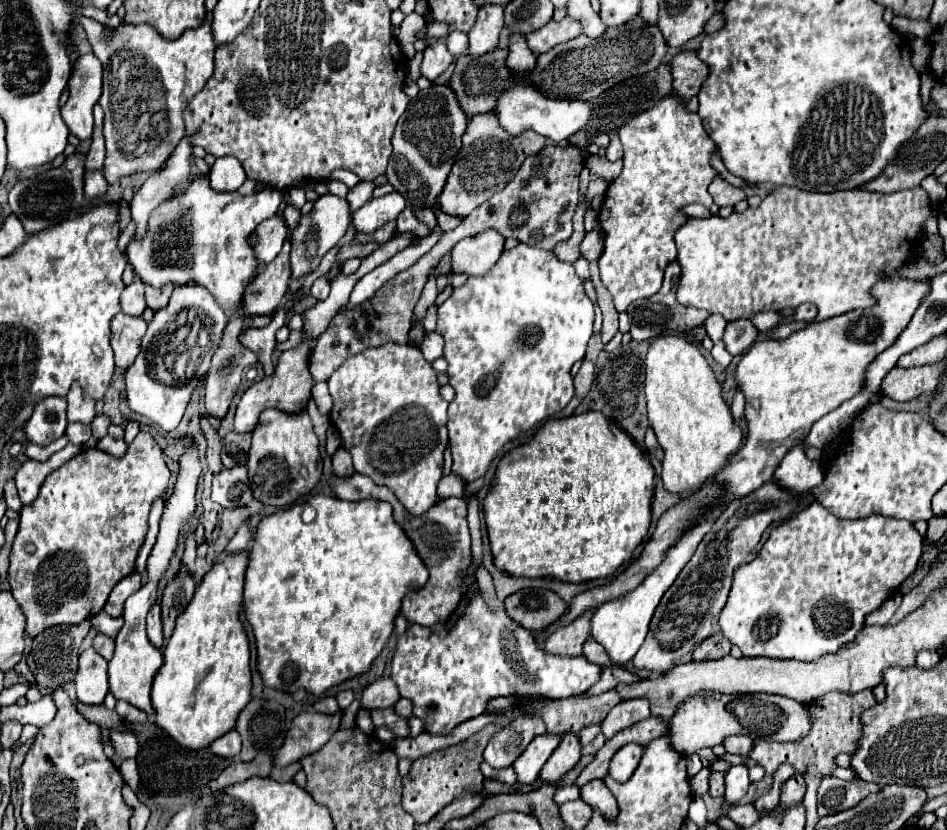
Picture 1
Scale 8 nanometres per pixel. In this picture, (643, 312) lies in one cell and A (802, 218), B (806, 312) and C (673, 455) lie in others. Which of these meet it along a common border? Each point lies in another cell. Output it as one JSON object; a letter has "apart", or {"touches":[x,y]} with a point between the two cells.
{"A":{"touches":[676,296]},"B":"apart","C":{"touches":[667,334]}}

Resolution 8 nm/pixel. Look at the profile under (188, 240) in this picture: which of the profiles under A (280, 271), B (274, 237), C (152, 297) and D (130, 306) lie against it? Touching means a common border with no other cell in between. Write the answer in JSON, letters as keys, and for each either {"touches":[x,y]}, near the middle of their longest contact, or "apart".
{"A":{"touches":[244,291]},"B":{"touches":[262,221]},"C":{"touches":[159,287]},"D":{"touches":[141,280]}}

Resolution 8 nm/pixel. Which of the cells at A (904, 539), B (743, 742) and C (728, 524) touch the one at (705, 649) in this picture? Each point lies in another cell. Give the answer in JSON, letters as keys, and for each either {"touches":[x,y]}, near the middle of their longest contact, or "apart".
{"A":{"touches":[726,637]},"B":"apart","C":{"touches":[700,642]}}

